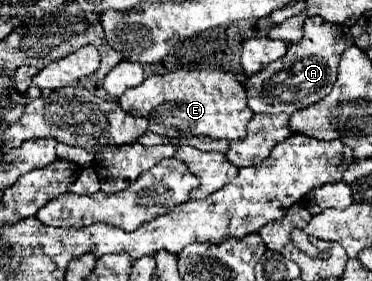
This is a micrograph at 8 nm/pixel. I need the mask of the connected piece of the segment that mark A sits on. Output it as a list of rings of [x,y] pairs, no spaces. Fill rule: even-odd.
[[[312,17],[304,23],[304,37],[298,43],[288,45],[288,53],[284,59],[270,63],[264,71],[246,79],[246,95],[248,107],[254,113],[264,115],[292,115],[298,109],[304,109],[320,99],[324,99],[336,81],[336,69],[344,49],[352,45],[352,35],[348,29],[340,29],[336,33],[336,25],[328,23],[326,19]]]

